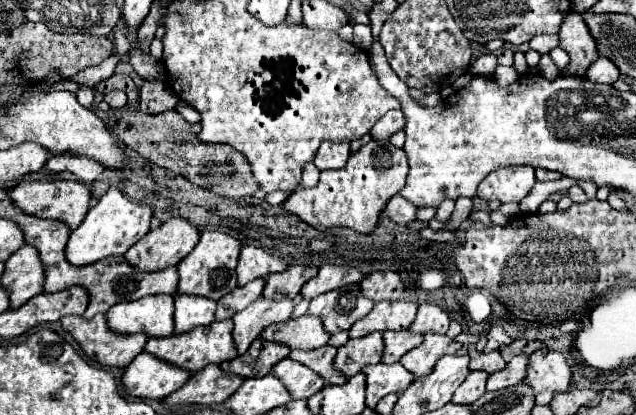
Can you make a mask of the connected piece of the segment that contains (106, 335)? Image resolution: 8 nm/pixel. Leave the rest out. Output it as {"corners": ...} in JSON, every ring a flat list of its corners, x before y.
{"corners":[[103,313,95,315,91,321,83,321,83,317,63,317,61,325,73,339,81,345,87,357,95,357,105,367,125,369,135,355,143,351,147,337,143,333,137,335,119,335,107,327,107,319]]}

